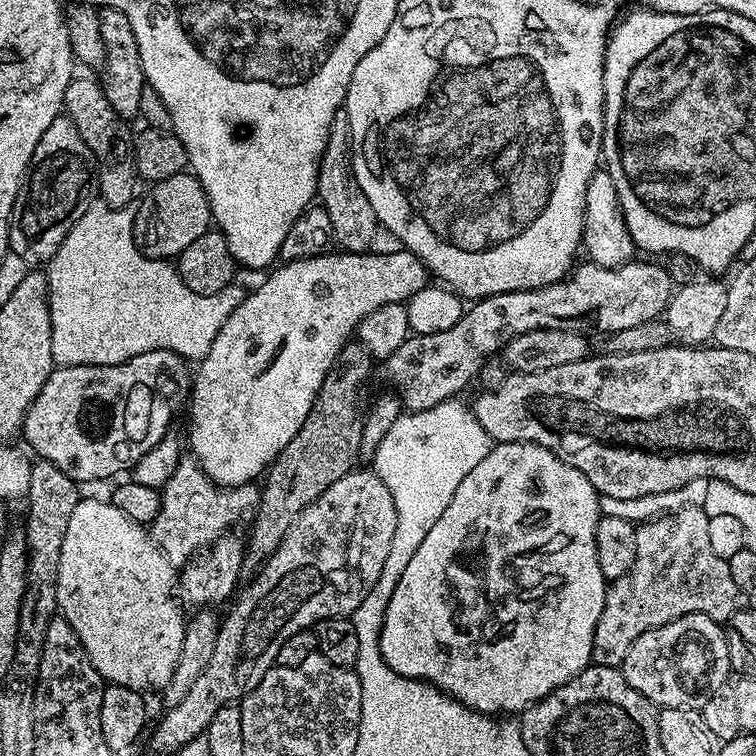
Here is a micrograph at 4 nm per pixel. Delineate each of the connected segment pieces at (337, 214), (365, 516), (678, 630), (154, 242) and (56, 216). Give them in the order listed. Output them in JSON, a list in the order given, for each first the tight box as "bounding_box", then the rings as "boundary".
[{"bounding_box":[316,111,378,252],"boundary":[[[344,111],[334,114],[334,122],[330,122],[328,131],[328,145],[320,159],[320,175],[316,182],[318,200],[330,214],[330,222],[334,226],[336,244],[346,252],[367,252],[371,246],[371,239],[378,227],[376,215],[362,194],[362,186],[358,186],[358,178],[352,169],[352,139],[350,126]]]},{"bounding_box":[152,470,398,754],"boundary":[[[353,470],[346,473],[326,494],[322,494],[286,530],[286,538],[270,554],[259,572],[243,585],[242,591],[231,601],[232,609],[220,621],[218,643],[214,645],[214,655],[210,657],[210,666],[202,670],[198,682],[190,686],[190,694],[182,698],[182,702],[171,705],[168,713],[160,720],[160,725],[152,732],[152,744],[161,748],[164,754],[170,754],[195,736],[202,736],[208,731],[210,718],[222,710],[222,706],[235,704],[244,699],[248,693],[262,682],[262,678],[279,661],[280,651],[284,643],[294,634],[311,629],[322,620],[335,616],[351,617],[352,612],[370,590],[374,590],[374,582],[378,582],[378,574],[382,574],[382,566],[386,562],[386,553],[390,550],[390,542],[394,538],[394,526],[398,526],[398,514],[394,510],[394,498],[378,478],[375,471],[360,472]]]},{"bounding_box":[622,614,732,710],"boundary":[[[686,614],[674,622],[666,622],[666,626],[646,630],[630,646],[622,671],[626,682],[653,706],[700,710],[719,688],[729,683],[732,663],[728,639],[724,637],[724,628],[706,614]]]},{"bounding_box":[134,170,214,261],"boundary":[[[185,170],[165,180],[157,180],[140,204],[135,205],[134,234],[136,245],[140,250],[155,260],[171,261],[179,258],[182,250],[190,246],[197,238],[202,238],[214,224],[210,202],[206,198],[206,190],[202,190],[202,182]]]},{"bounding_box":[8,114,98,266],"boundary":[[[63,114],[50,122],[46,134],[34,146],[30,166],[20,184],[18,198],[8,219],[9,253],[22,258],[29,266],[44,266],[62,246],[66,234],[86,214],[86,210],[98,196],[96,159],[90,154],[90,146],[82,142],[78,126]]]}]

